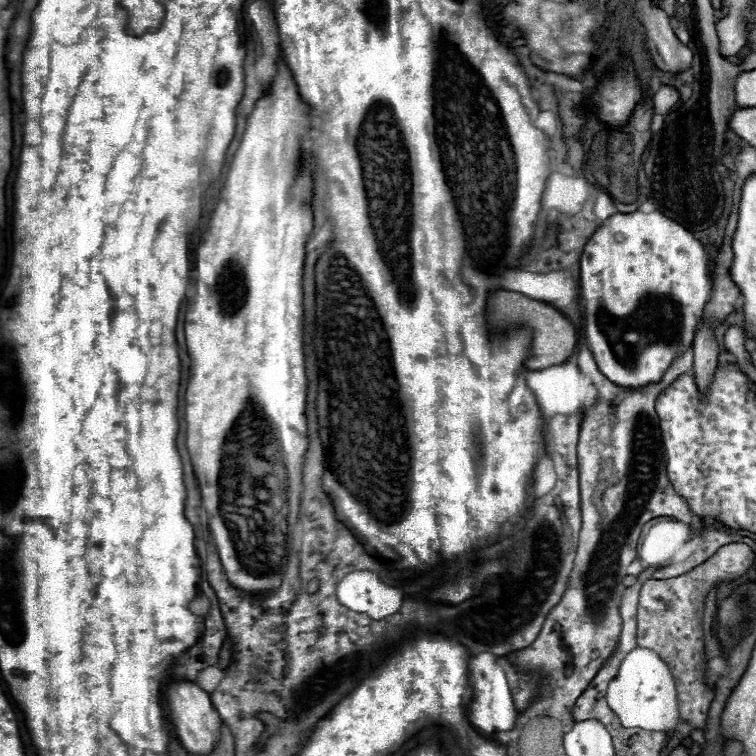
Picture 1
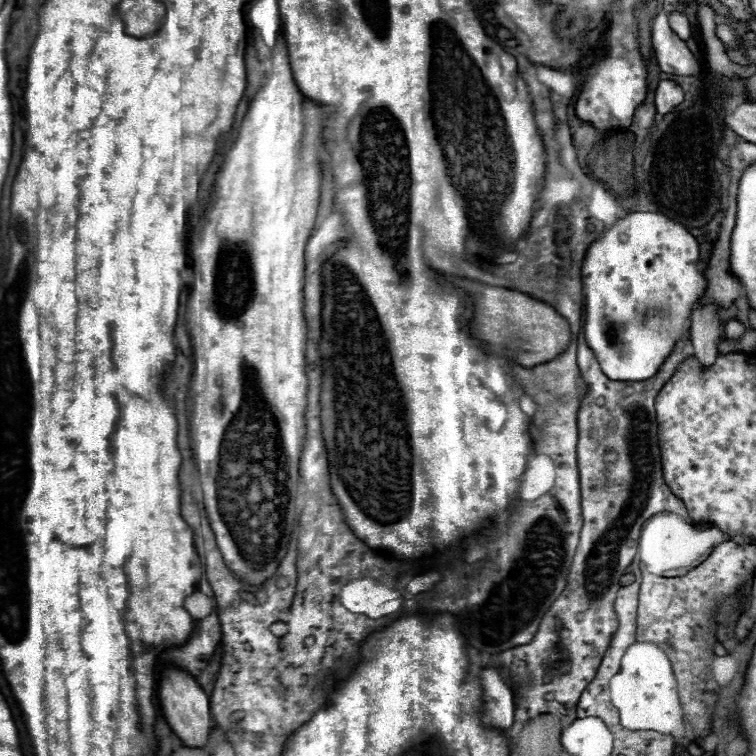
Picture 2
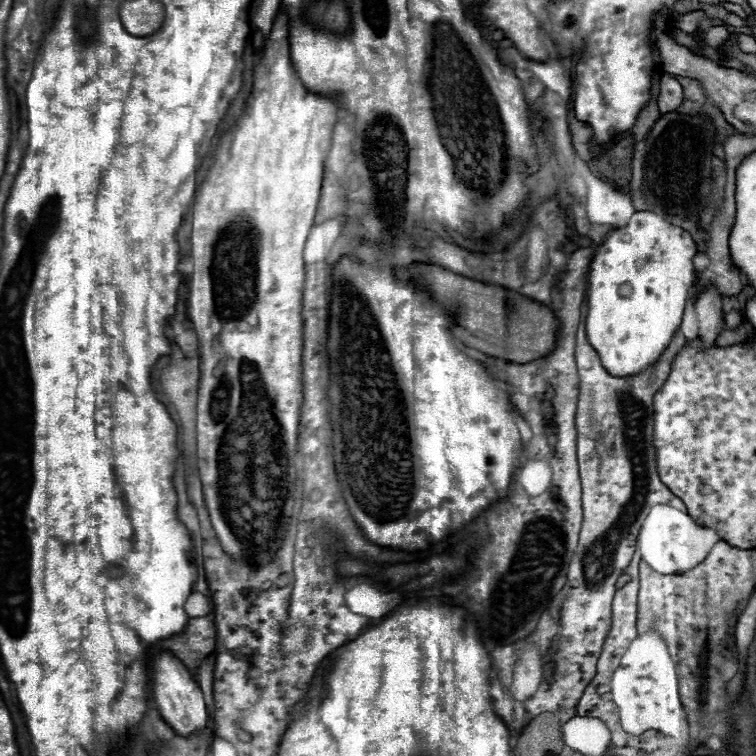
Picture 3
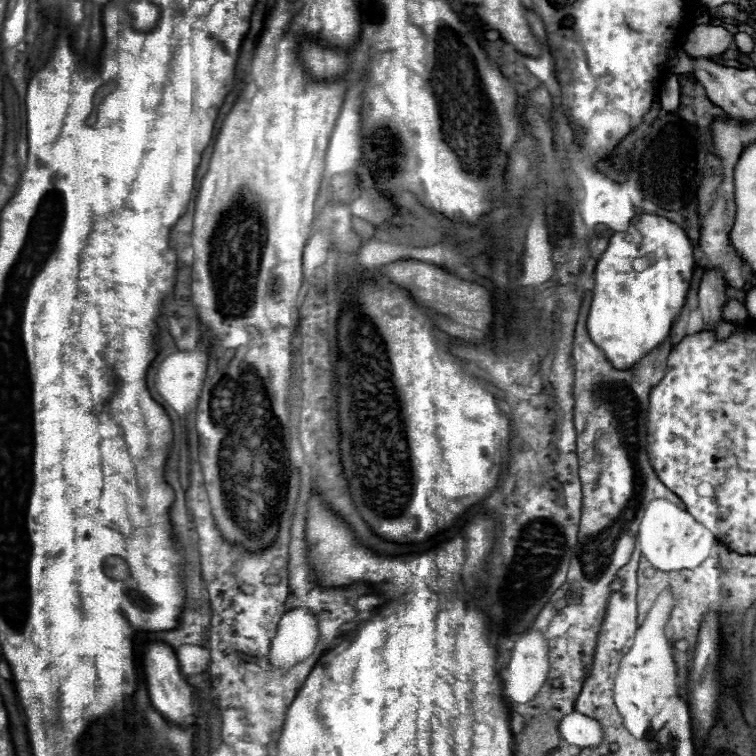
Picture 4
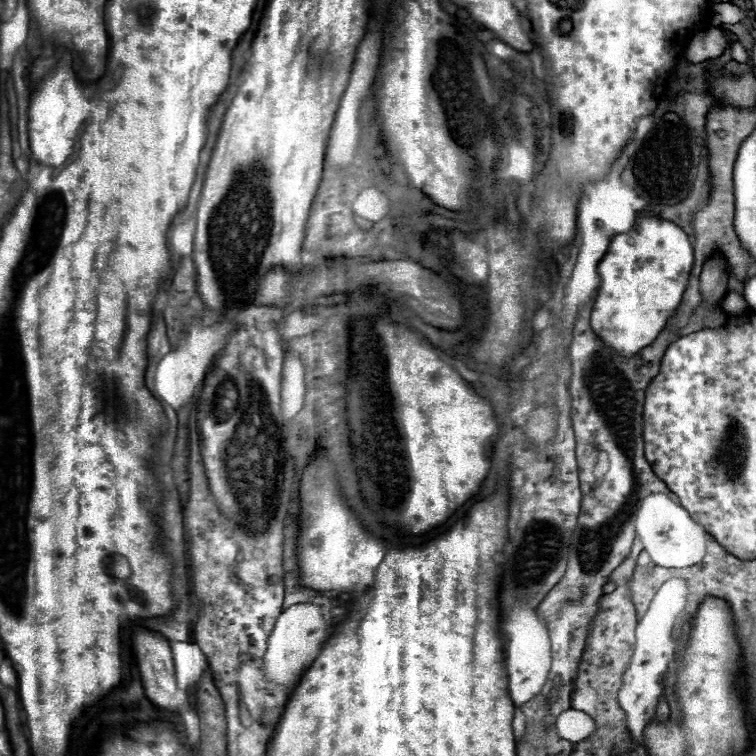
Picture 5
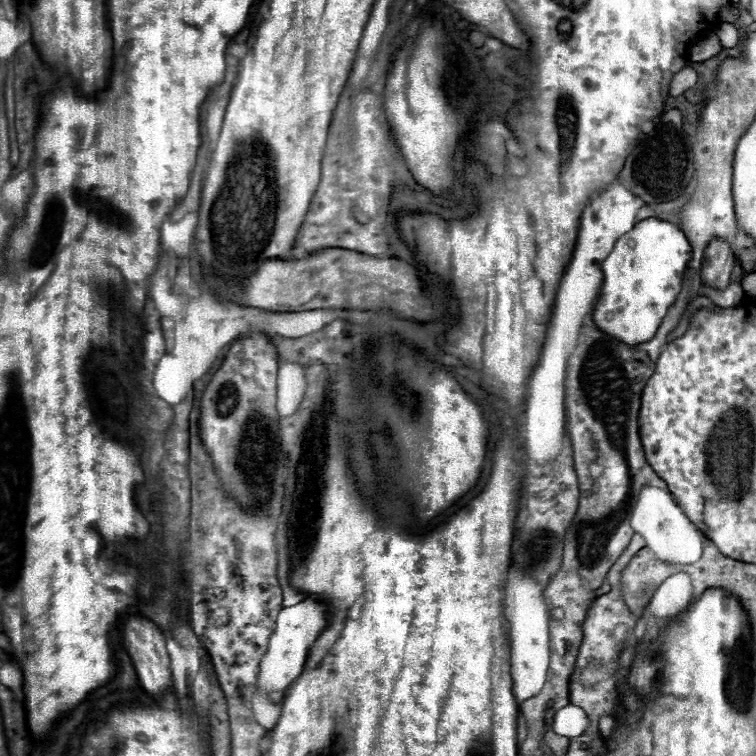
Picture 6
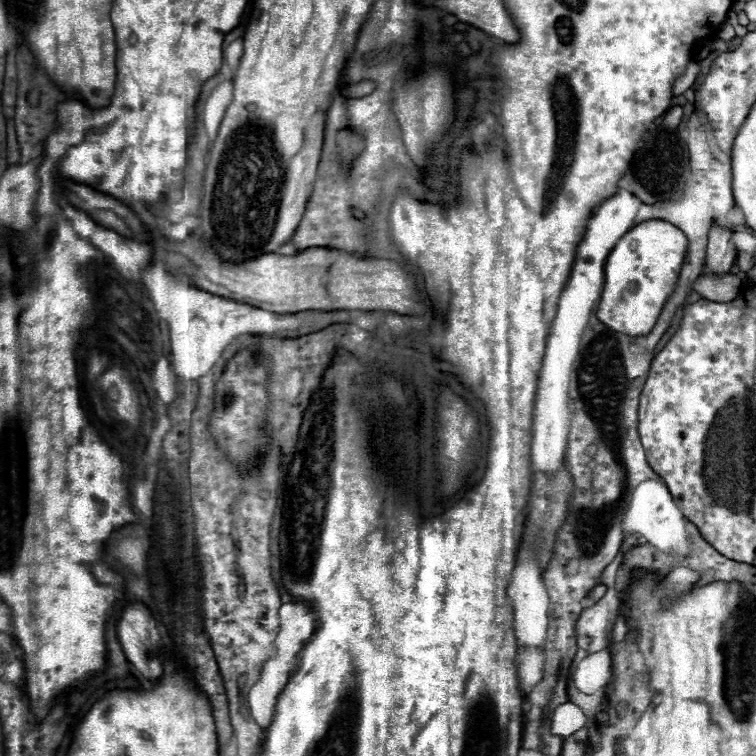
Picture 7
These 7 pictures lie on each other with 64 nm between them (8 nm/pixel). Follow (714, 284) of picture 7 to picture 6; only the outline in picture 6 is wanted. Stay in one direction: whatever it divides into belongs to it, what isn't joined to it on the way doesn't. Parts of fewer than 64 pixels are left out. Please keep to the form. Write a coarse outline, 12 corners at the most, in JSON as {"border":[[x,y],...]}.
{"border":[[740,282],[728,288],[702,284],[704,296],[722,308],[734,308],[744,300]]}

